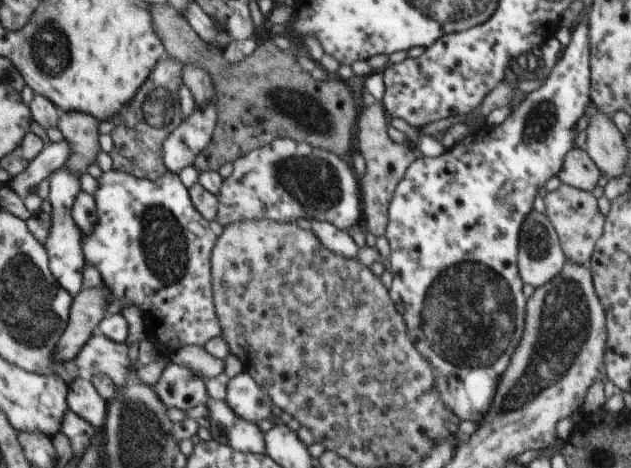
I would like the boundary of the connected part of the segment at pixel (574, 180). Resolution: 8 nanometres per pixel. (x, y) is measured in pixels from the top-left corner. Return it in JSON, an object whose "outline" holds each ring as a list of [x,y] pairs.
{"outline":[[[581,146],[573,148],[564,157],[563,167],[560,169],[558,177],[563,184],[592,192],[601,179],[601,173]]]}

